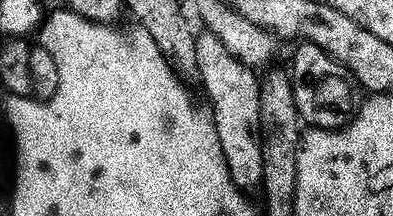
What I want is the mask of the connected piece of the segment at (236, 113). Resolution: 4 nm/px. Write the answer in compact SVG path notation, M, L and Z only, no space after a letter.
M203 33L196 38L197 79L207 90L209 110L215 121L217 135L229 165L231 179L240 187L258 188L263 182L263 154L261 153L261 97L260 76L246 63L235 57L217 36Z

